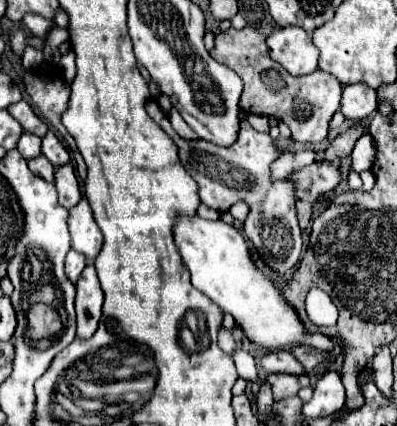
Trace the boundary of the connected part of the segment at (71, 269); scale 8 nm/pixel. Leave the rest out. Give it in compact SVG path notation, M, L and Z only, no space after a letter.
M70 250L68 256L66 256L66 276L70 278L70 282L76 284L80 272L84 270L84 266L86 266L86 256L78 254L76 250Z

